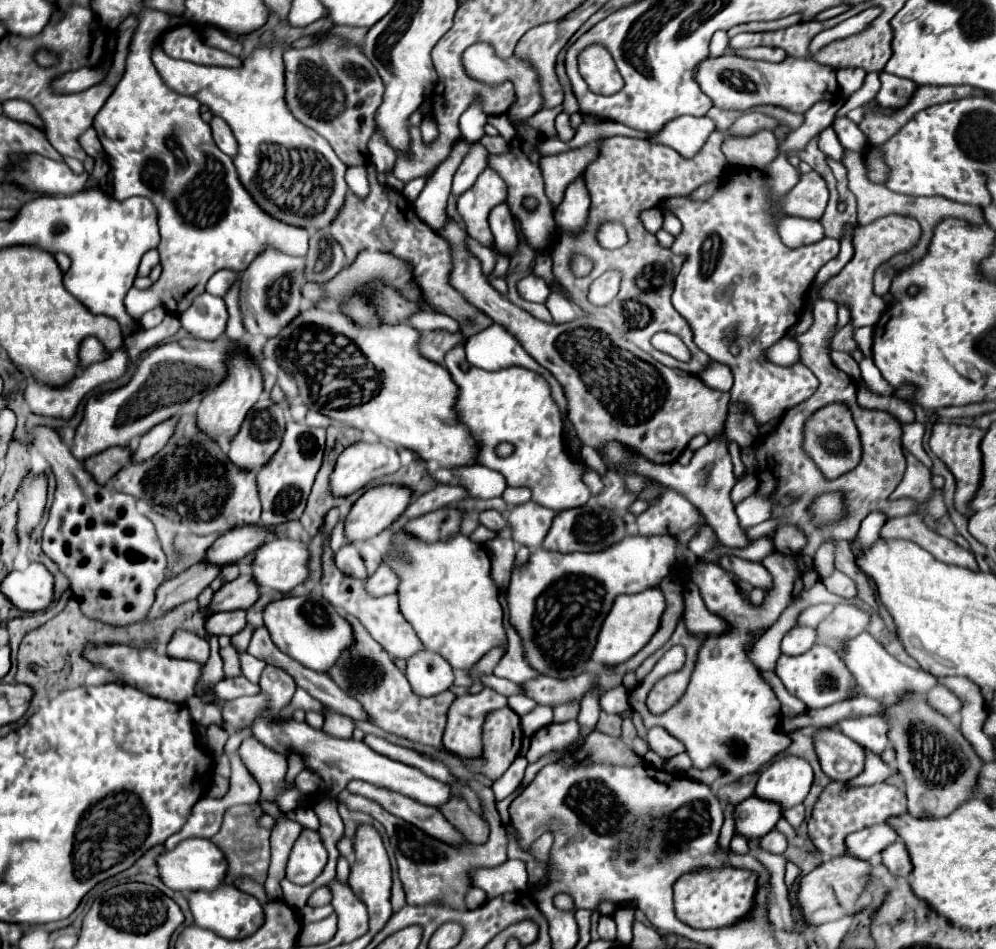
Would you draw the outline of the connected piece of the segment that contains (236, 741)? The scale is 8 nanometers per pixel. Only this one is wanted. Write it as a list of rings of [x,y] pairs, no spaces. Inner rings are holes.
[[[252,726],[244,728],[244,732],[232,732],[232,734],[230,734],[230,738],[228,738],[228,742],[226,742],[226,746],[224,746],[224,750],[226,750],[226,752],[238,750],[238,746],[242,744],[242,740],[244,740],[244,738],[248,738],[248,736],[252,736]]]

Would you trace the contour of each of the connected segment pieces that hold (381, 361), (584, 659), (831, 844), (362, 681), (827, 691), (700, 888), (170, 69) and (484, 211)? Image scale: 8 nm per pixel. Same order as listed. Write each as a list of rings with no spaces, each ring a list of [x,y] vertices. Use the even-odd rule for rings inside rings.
[[[316,306],[302,310],[298,324],[300,322],[306,328],[320,328],[334,334],[344,334],[358,346],[358,350],[378,372],[378,390],[366,404],[346,408],[332,408],[334,404],[328,404],[330,408],[326,408],[326,404],[318,404],[318,412],[326,414],[332,420],[352,424],[358,430],[372,432],[384,444],[416,450],[424,460],[436,460],[444,468],[476,464],[474,440],[454,414],[452,404],[456,402],[456,384],[452,382],[450,372],[444,366],[438,366],[420,356],[416,348],[420,336],[418,330],[408,324],[388,322],[358,326],[342,310],[330,312]]]
[[[626,536],[620,544],[606,548],[604,552],[548,552],[534,550],[524,566],[516,566],[512,582],[508,586],[508,612],[510,624],[524,640],[524,652],[532,668],[544,676],[570,678],[590,670],[590,652],[598,636],[598,606],[612,606],[620,594],[638,594],[648,588],[658,588],[660,580],[670,574],[670,566],[676,562],[676,538],[674,536]]]
[[[832,782],[824,788],[824,792],[820,794],[820,798],[812,810],[812,818],[808,820],[808,834],[814,842],[814,846],[822,854],[842,856],[844,854],[844,836],[848,836],[850,832],[856,832],[860,828],[872,826],[872,824],[882,824],[882,822],[886,822],[886,818],[906,812],[906,808],[900,802],[902,798],[904,798],[904,790],[896,788],[892,784],[886,784],[886,782],[870,786],[870,788],[844,788],[842,782]]]
[[[344,614],[344,618],[350,620],[350,624],[354,626],[356,644],[330,670],[332,680],[336,680],[336,684],[340,688],[344,688],[346,694],[356,698],[364,706],[364,710],[370,714],[372,722],[376,726],[380,726],[382,730],[408,738],[418,744],[444,748],[442,736],[444,736],[444,728],[446,728],[446,714],[448,714],[448,708],[452,706],[452,702],[456,700],[456,694],[446,690],[446,692],[440,692],[430,698],[416,696],[412,692],[406,676],[394,666],[390,656],[386,654],[386,650],[368,632],[364,632],[364,626],[352,616]]]
[[[814,646],[806,654],[800,656],[780,656],[776,662],[776,676],[782,680],[782,684],[806,704],[808,710],[826,708],[834,702],[848,698],[848,688],[852,684],[852,674],[848,672],[846,664],[826,646]]]
[[[720,868],[720,870],[700,870],[696,874],[684,874],[674,884],[674,906],[678,910],[688,912],[676,912],[676,916],[694,928],[720,928],[730,926],[740,916],[746,916],[746,912],[752,908],[752,900],[756,894],[756,874],[736,868]],[[704,906],[710,906],[710,912],[702,912]],[[694,908],[698,908],[694,912]]]
[[[156,38],[156,40],[152,42],[152,62],[154,62],[154,66],[156,66],[156,70],[160,72],[160,76],[162,76],[162,80],[164,80],[164,82],[166,82],[166,84],[168,84],[168,86],[170,86],[172,90],[176,90],[176,92],[180,92],[180,94],[188,94],[188,96],[196,96],[196,100],[198,100],[200,104],[204,104],[204,106],[208,106],[208,108],[212,110],[212,114],[214,114],[214,116],[216,116],[216,114],[220,114],[220,116],[222,116],[222,118],[226,120],[226,124],[228,124],[228,126],[232,128],[232,132],[234,132],[234,138],[238,140],[238,154],[236,154],[236,158],[234,158],[234,166],[236,166],[236,170],[238,170],[238,176],[240,176],[240,182],[242,182],[242,184],[244,184],[244,188],[246,188],[246,190],[248,190],[248,192],[250,192],[250,194],[254,196],[254,200],[256,200],[256,202],[258,202],[258,204],[260,204],[260,206],[262,206],[262,208],[264,208],[266,212],[270,212],[270,214],[274,214],[274,216],[278,216],[280,220],[286,220],[286,222],[290,222],[290,224],[298,224],[298,226],[304,226],[304,228],[308,228],[308,230],[314,230],[314,228],[324,228],[324,226],[328,226],[328,224],[330,224],[330,222],[332,222],[332,220],[336,218],[336,214],[338,214],[338,210],[340,210],[340,208],[342,208],[342,204],[344,204],[344,196],[348,194],[348,186],[346,186],[346,182],[344,182],[344,172],[346,172],[346,164],[344,164],[344,162],[342,162],[342,160],[340,160],[340,158],[336,156],[336,152],[334,152],[334,150],[330,148],[330,144],[328,144],[328,142],[326,142],[326,140],[324,140],[322,136],[318,136],[318,134],[316,134],[314,130],[310,130],[310,128],[306,128],[306,126],[304,126],[302,122],[298,122],[298,120],[296,120],[296,118],[294,118],[294,116],[290,114],[290,110],[286,108],[286,102],[284,102],[284,64],[282,64],[282,52],[284,52],[284,46],[282,46],[282,42],[278,42],[278,44],[274,44],[274,46],[270,46],[270,48],[262,48],[262,50],[256,50],[256,52],[252,52],[250,56],[246,56],[246,58],[244,58],[244,64],[242,64],[240,68],[224,68],[224,66],[204,66],[204,64],[192,64],[192,62],[186,62],[186,60],[174,60],[174,58],[170,58],[170,56],[168,56],[168,54],[164,52],[164,48],[162,48],[162,44],[160,44],[160,38]],[[290,182],[292,182],[292,186],[294,186],[294,188],[292,188],[292,192],[288,192],[288,190],[286,190],[286,184],[290,184]],[[286,192],[288,192],[290,196],[296,196],[296,198],[294,198],[296,202],[298,202],[298,200],[302,200],[302,204],[296,204],[296,208],[294,208],[294,204],[290,204],[290,202],[294,202],[292,198],[282,198],[282,196],[288,196]]]
[[[490,168],[482,170],[474,186],[458,196],[456,208],[462,220],[466,222],[466,232],[470,238],[484,246],[494,246],[494,234],[488,224],[488,216],[494,206],[506,202],[508,186],[506,182]]]

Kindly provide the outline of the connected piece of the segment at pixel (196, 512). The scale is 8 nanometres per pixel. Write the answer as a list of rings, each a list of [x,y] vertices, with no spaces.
[[[194,414],[182,416],[168,444],[154,458],[122,468],[114,476],[114,490],[128,492],[134,498],[150,502],[154,510],[182,522],[192,534],[198,536],[258,524],[262,512],[256,472],[244,472],[236,468],[220,444],[216,444],[216,440],[208,440],[196,428]]]

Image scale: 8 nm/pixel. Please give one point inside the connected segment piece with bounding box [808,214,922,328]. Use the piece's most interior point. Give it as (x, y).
(874, 244)

